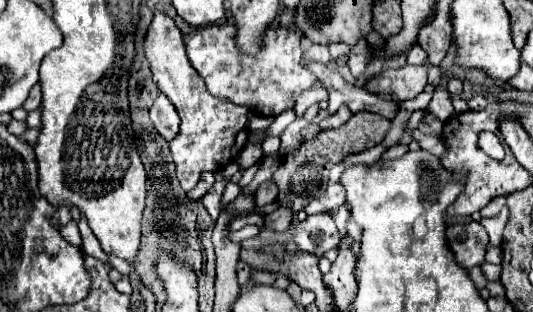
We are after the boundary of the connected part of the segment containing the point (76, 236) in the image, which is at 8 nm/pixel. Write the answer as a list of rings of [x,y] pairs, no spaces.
[[[72,220],[72,222],[68,222],[66,226],[62,226],[62,228],[60,228],[60,234],[62,234],[70,244],[74,244],[74,246],[78,246],[78,248],[80,248],[80,244],[82,244],[82,236],[80,236],[78,226],[76,226],[76,222],[74,222],[74,220]]]

